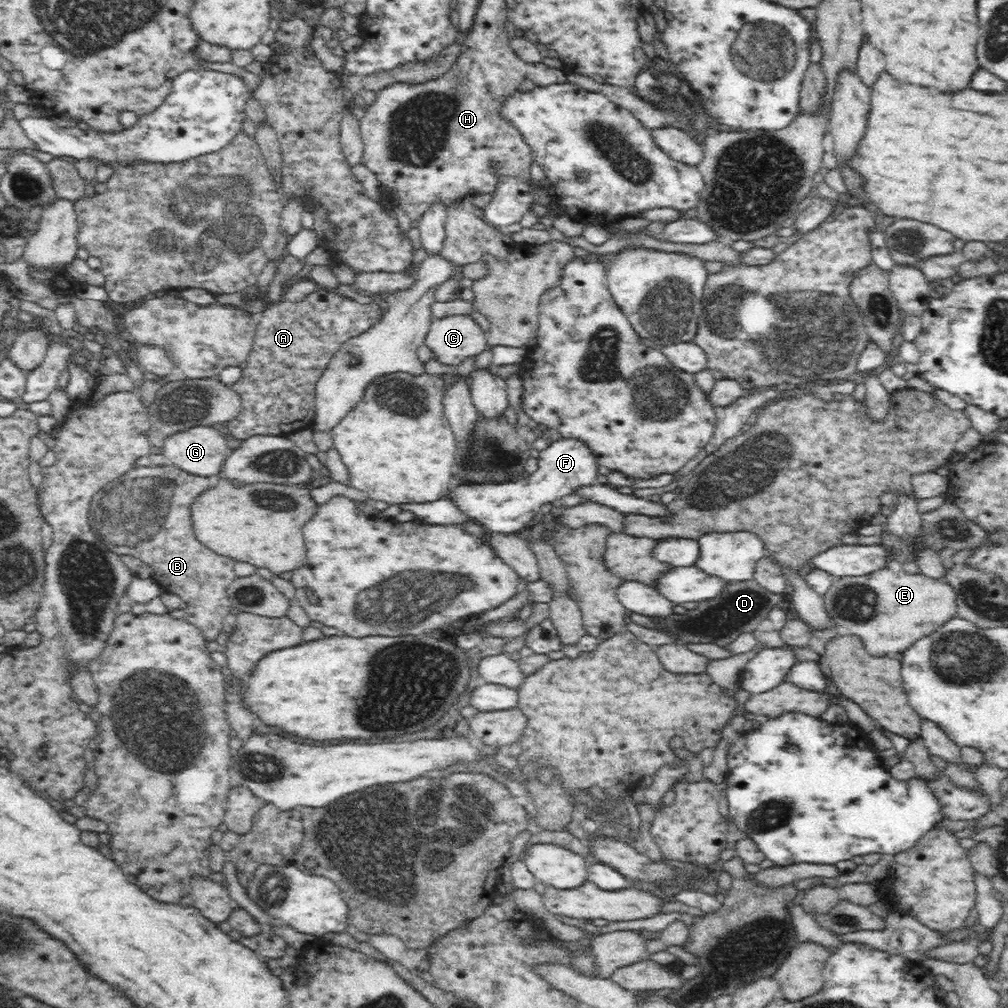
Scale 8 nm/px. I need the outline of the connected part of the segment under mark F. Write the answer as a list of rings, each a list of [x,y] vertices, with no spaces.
[[[560,439],[539,452],[537,459],[539,469],[529,476],[527,481],[506,482],[472,482],[460,480],[452,490],[448,501],[457,508],[468,521],[484,526],[490,533],[508,536],[508,534],[524,535],[530,531],[534,519],[540,514],[541,506],[552,503],[578,486],[586,486],[596,482],[598,475],[596,461],[590,449],[580,441]]]

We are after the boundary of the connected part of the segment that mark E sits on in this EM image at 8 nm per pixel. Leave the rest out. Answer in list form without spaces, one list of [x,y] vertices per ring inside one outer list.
[[[884,569],[860,578],[836,579],[823,599],[833,622],[845,632],[860,636],[866,650],[876,657],[904,652],[914,642],[934,634],[948,620],[958,617],[956,592],[944,577],[931,578],[903,570]]]

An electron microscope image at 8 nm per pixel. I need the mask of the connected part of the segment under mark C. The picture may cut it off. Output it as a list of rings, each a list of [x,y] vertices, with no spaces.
[[[450,316],[441,319],[436,318],[430,327],[426,337],[426,345],[431,348],[442,363],[457,366],[466,358],[476,356],[488,348],[489,335],[478,325],[472,316]]]

